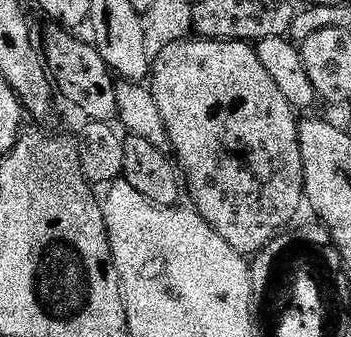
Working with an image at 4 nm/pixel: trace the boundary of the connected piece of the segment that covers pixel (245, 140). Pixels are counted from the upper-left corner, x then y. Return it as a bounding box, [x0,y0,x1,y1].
[149,37,305,257]

